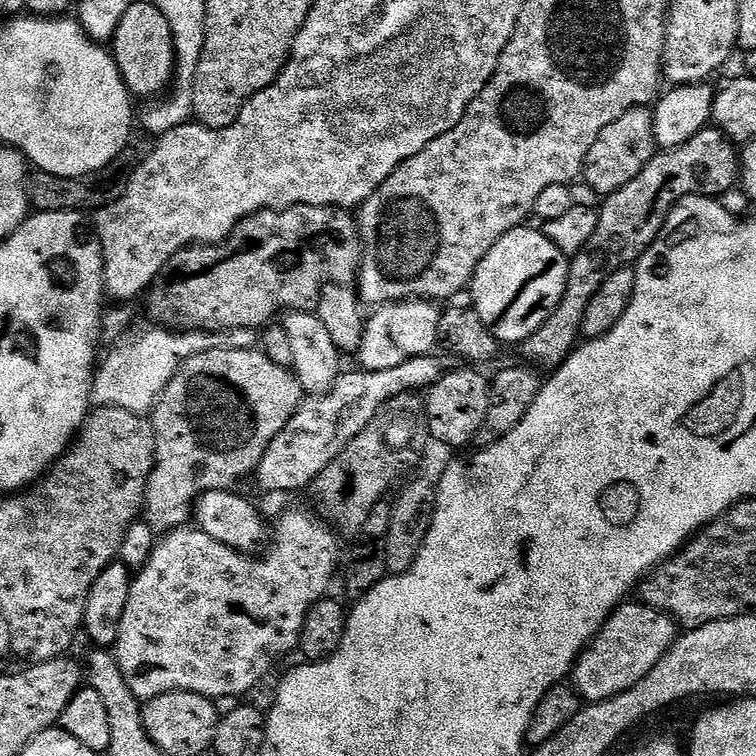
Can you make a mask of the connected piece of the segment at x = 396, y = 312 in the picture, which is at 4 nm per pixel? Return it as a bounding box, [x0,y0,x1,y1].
[358,298,441,372]

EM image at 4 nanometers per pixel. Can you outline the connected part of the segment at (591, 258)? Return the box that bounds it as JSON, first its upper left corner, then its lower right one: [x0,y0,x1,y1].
[522,126,741,370]

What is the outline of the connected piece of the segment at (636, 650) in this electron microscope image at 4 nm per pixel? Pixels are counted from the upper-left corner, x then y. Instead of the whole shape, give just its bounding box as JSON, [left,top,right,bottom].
[570,602,678,704]

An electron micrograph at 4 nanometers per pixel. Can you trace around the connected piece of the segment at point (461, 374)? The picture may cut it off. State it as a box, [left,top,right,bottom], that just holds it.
[425,368,491,448]

